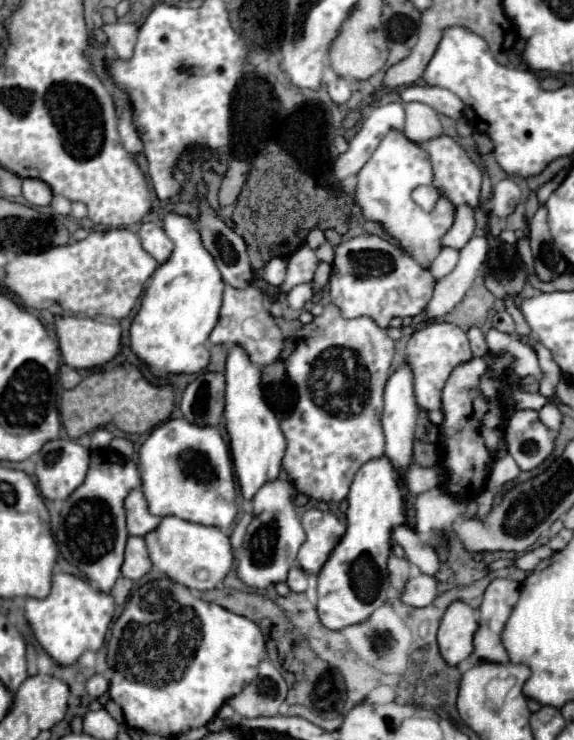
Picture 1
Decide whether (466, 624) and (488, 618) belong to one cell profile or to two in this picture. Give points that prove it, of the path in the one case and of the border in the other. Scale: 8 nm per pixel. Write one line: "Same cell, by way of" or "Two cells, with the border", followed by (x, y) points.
Two cells, with the border (472, 659), (472, 654), (474, 653), (473, 641), (475, 638), (475, 633), (477, 633), (479, 628), (477, 609)

